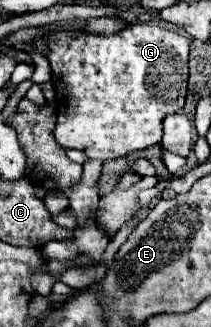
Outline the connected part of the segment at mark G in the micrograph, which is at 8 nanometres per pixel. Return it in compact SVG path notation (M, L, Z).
M134 24L112 36L84 32L70 34L70 30L60 30L48 34L44 42L48 46L52 86L58 106L56 142L64 148L82 150L88 158L96 158L102 162L126 156L136 150L144 150L148 146L160 144L164 118L184 108L190 50L190 38L186 36L160 26Z

